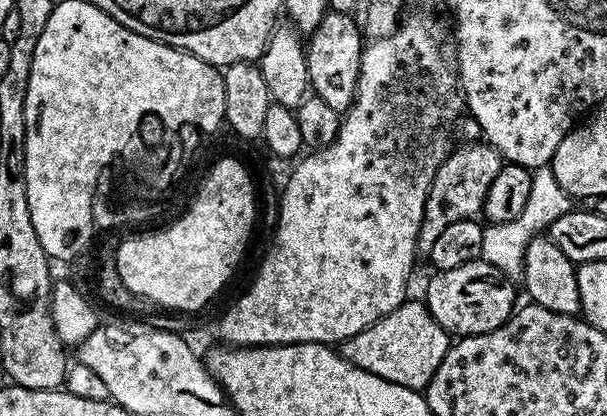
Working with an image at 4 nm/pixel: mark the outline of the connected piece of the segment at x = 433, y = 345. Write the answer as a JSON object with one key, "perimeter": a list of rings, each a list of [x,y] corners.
{"perimeter":[[[408,298],[366,330],[343,341],[338,351],[354,366],[378,374],[378,378],[386,378],[386,382],[424,390],[434,378],[438,366],[442,366],[442,358],[446,358],[449,347],[450,333],[430,314],[427,303],[420,301],[419,304]]]}

